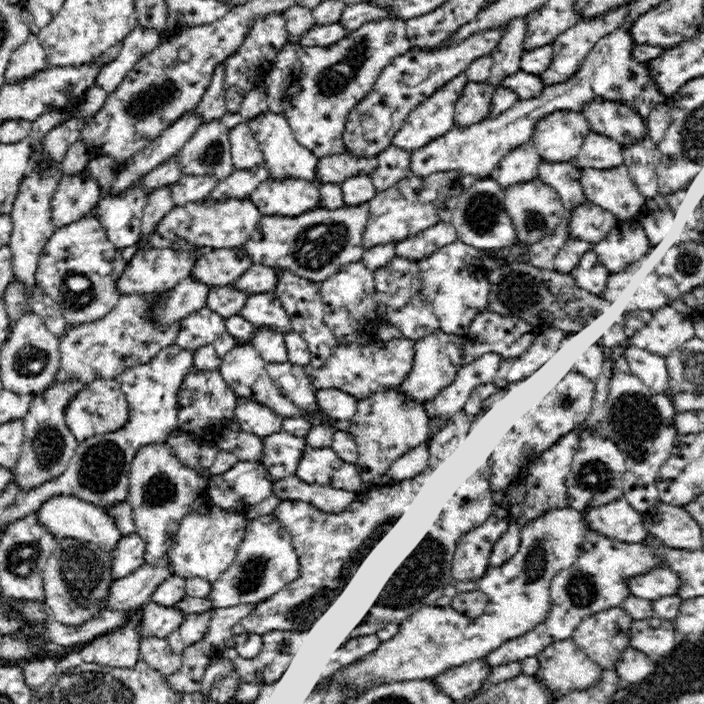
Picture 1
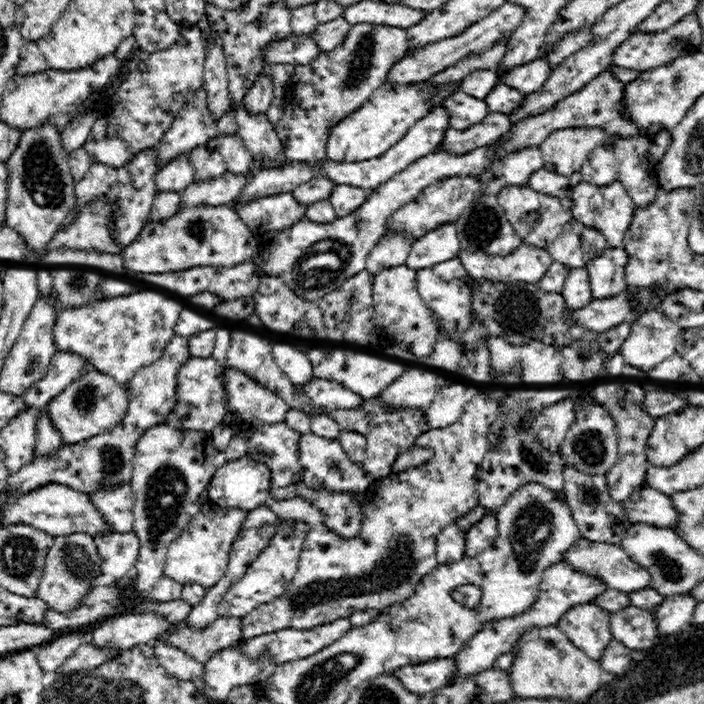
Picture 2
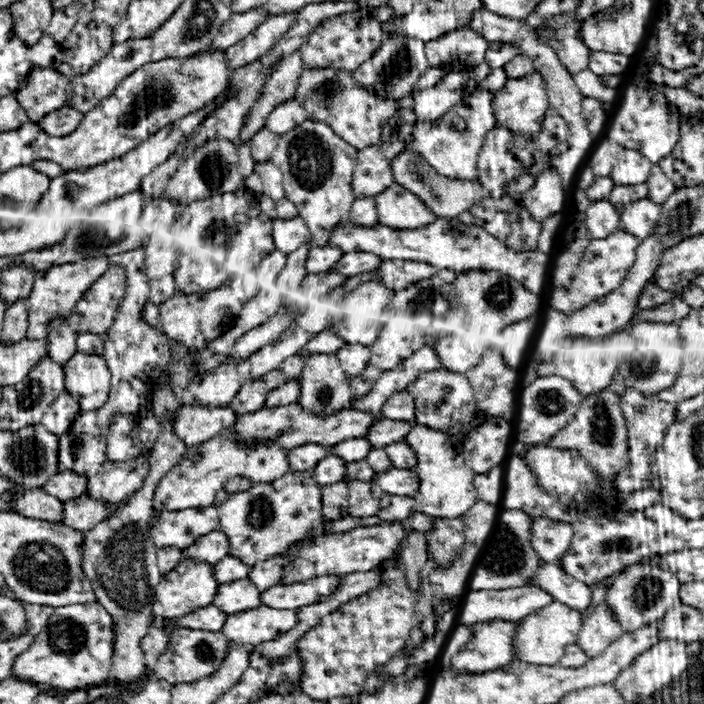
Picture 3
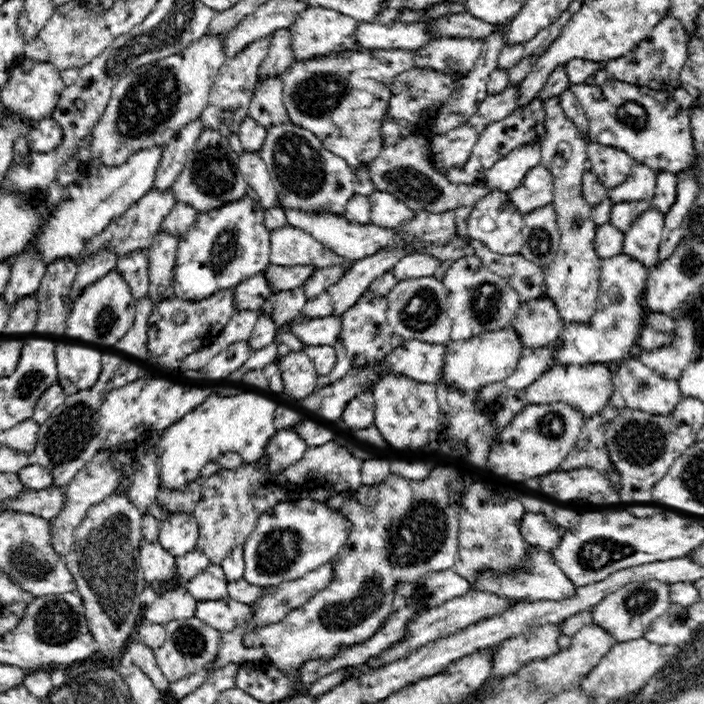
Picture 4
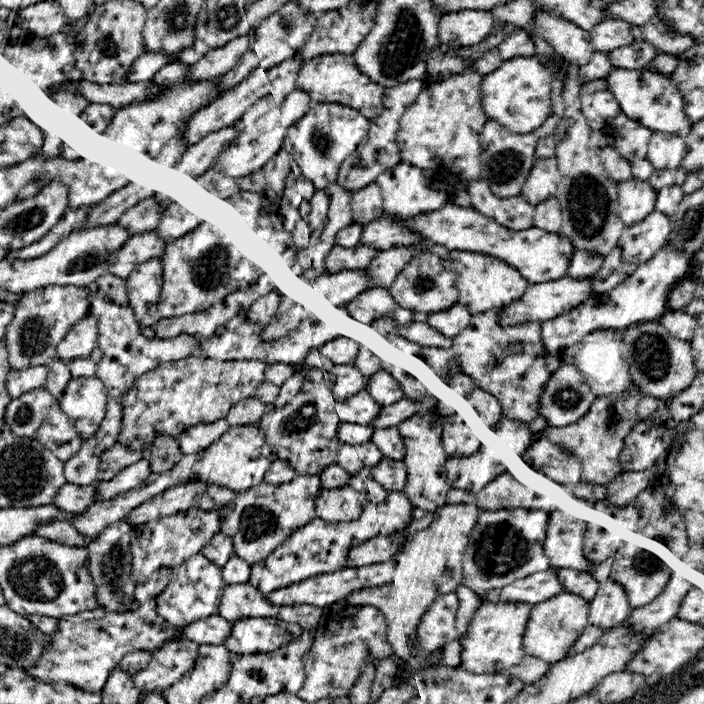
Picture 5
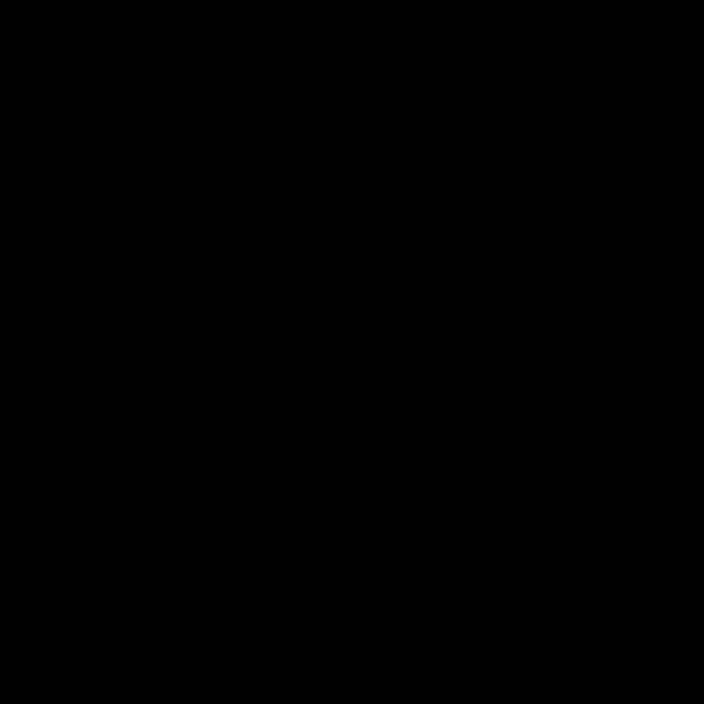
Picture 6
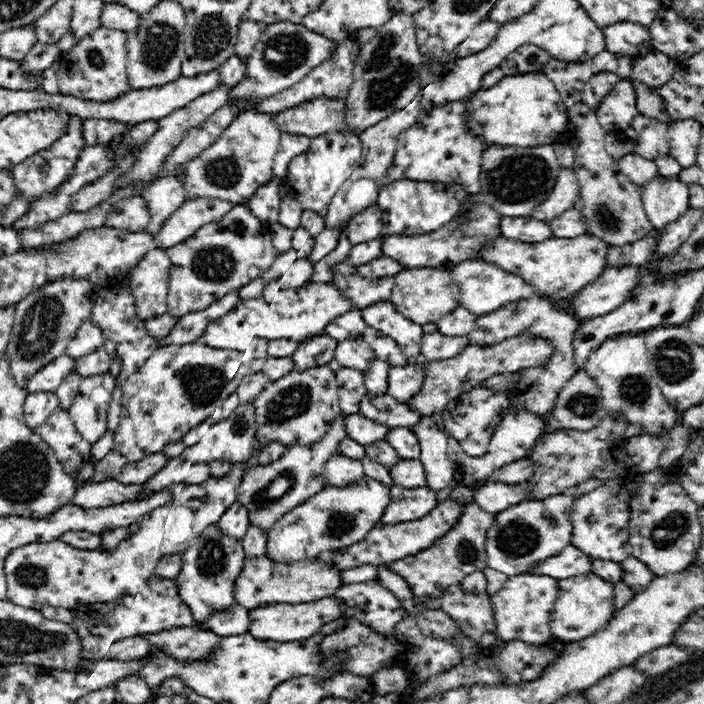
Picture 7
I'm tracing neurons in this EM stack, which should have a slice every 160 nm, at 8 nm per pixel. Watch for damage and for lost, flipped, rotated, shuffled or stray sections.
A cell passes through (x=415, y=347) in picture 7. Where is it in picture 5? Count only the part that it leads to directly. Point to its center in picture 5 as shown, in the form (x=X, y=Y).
(x=376, y=302)

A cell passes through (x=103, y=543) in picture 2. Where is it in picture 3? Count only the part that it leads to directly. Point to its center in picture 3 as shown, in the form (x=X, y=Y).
(x=207, y=550)

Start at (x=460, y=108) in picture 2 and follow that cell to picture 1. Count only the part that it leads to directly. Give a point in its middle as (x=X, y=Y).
(x=472, y=107)

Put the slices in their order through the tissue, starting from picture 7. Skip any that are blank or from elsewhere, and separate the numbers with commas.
7, 5, 3, 4, 1, 2

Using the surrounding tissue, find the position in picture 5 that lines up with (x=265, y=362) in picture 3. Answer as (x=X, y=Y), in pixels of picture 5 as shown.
(x=251, y=375)

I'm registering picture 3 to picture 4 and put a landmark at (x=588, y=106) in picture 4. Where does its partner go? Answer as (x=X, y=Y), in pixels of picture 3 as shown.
(x=599, y=106)

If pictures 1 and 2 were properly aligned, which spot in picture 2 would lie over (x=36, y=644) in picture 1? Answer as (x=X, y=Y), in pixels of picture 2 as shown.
(x=40, y=639)

